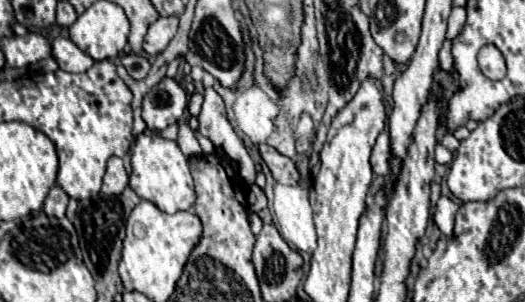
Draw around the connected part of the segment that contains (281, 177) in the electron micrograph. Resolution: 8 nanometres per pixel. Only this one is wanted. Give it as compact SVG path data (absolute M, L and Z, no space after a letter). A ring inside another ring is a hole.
M256 144L256 148L258 148L258 154L266 162L266 166L270 168L270 172L272 172L272 176L278 184L290 184L290 186L298 184L300 174L298 174L298 170L296 170L296 166L292 164L290 158L278 154L268 144Z

